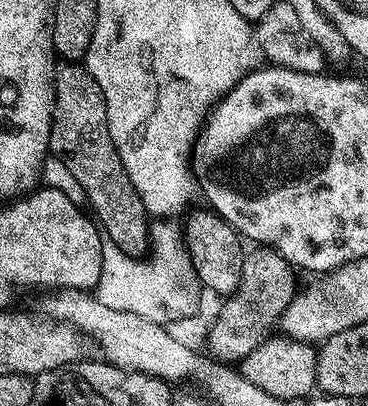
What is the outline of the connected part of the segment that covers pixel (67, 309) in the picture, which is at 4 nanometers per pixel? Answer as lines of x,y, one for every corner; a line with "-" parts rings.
60,291
55,296
56,315
60,321
70,321
72,326
79,328
87,336
98,339
104,346
103,355
107,362
121,367
124,371
141,371
143,375
154,375
158,379
173,381
172,379
188,379
196,371
196,355
180,339
171,335
169,328
163,323
146,321
146,317
138,317
138,313
126,313
118,309
110,309
104,304
103,299
97,299
95,294
83,291

